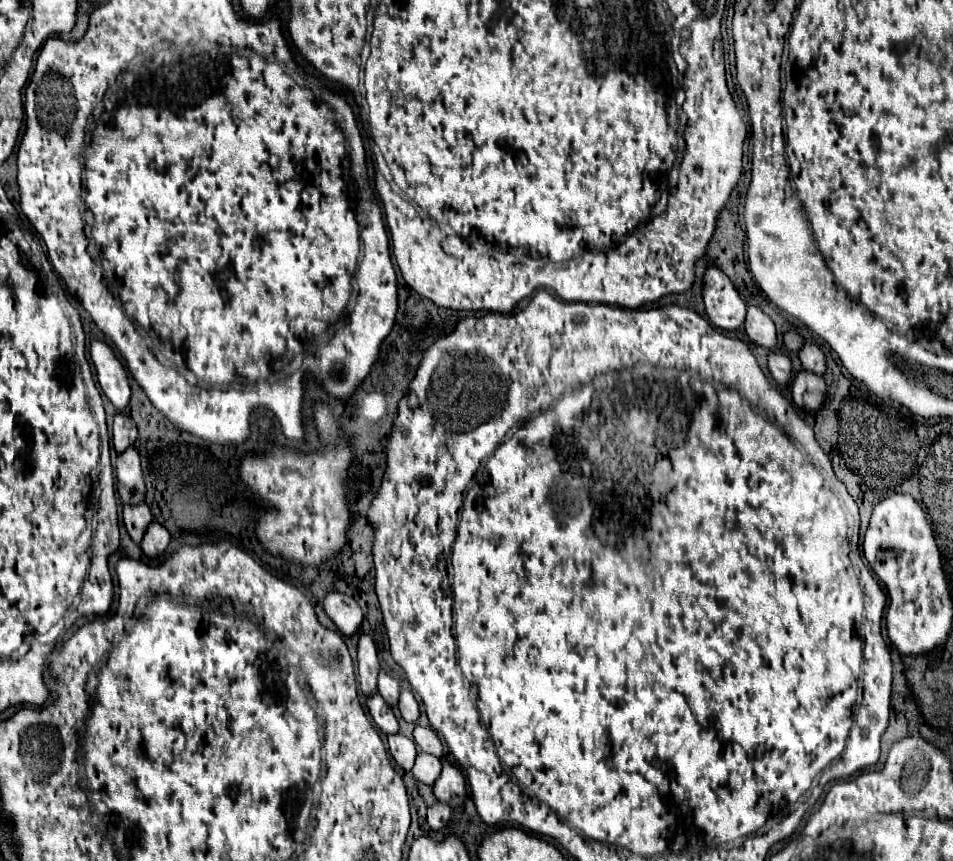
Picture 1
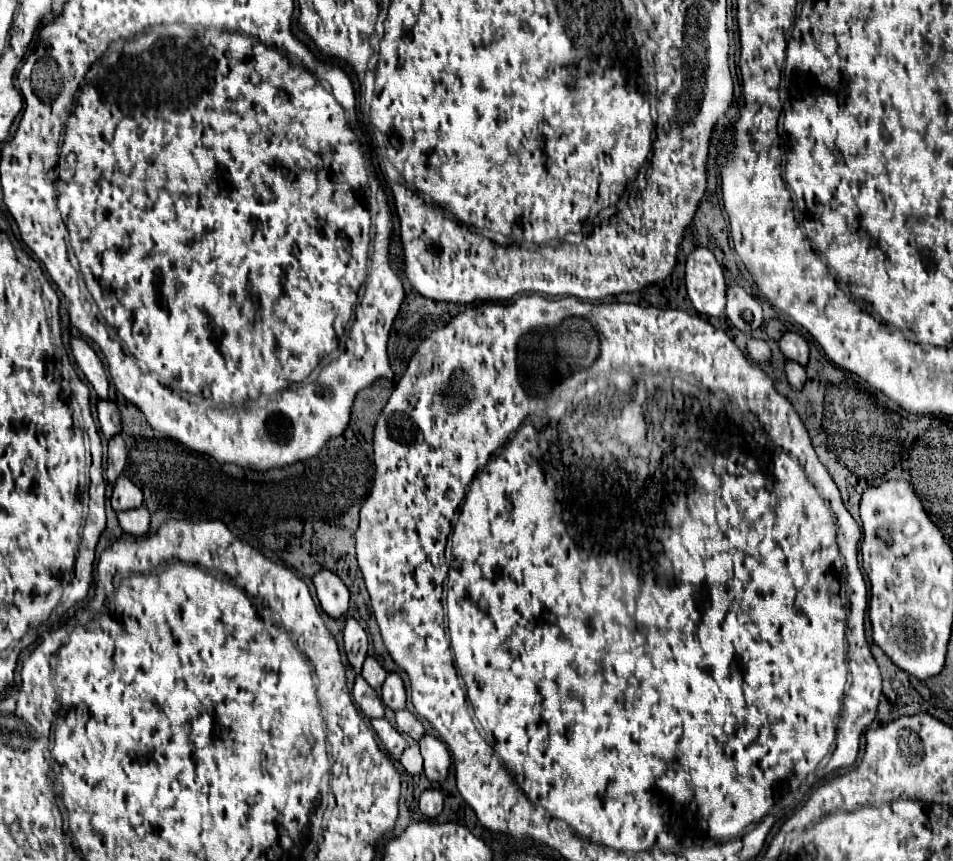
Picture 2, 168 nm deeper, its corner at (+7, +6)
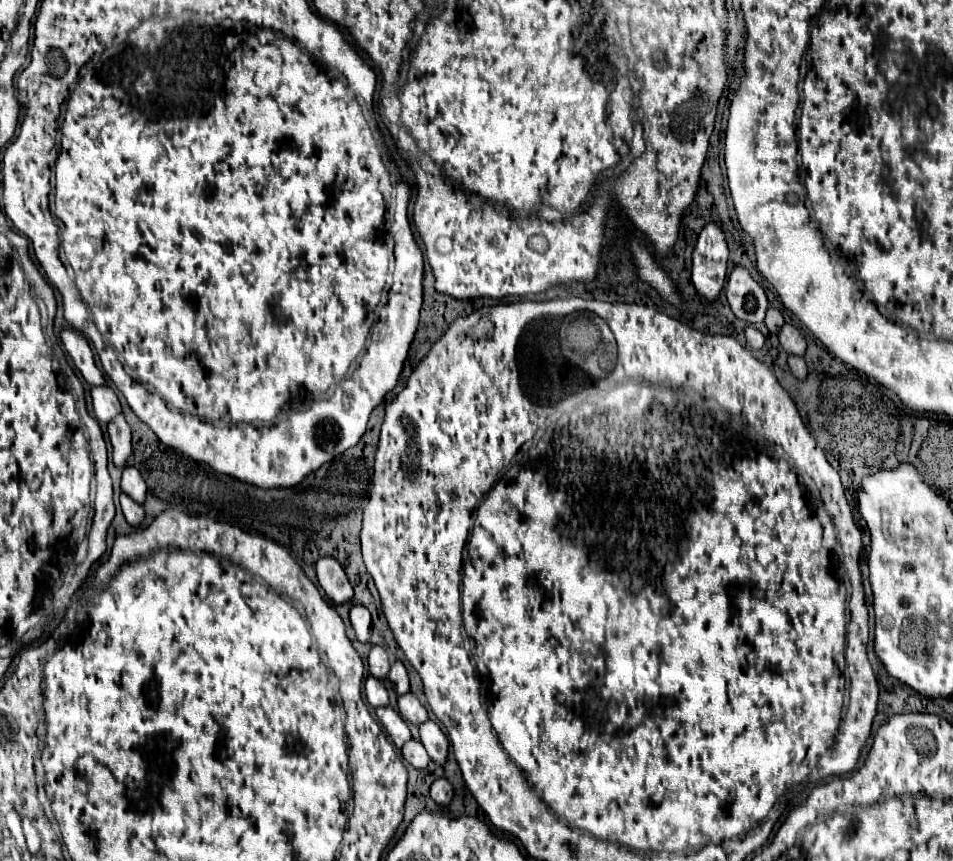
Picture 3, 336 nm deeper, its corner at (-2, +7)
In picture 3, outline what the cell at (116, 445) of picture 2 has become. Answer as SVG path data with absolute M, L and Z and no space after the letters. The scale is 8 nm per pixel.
M117 415L109 425L107 425L107 433L109 433L109 441L111 441L111 459L117 467L121 467L127 457L131 455L131 429L125 421L123 415Z

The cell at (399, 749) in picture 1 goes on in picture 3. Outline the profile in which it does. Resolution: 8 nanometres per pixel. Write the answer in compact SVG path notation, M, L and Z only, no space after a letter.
M377 707L375 713L377 713L379 721L383 723L385 731L389 733L389 737L393 739L393 743L397 745L397 749L401 749L405 745L405 741L411 739L411 731L409 731L407 723L403 721L403 717L393 707Z

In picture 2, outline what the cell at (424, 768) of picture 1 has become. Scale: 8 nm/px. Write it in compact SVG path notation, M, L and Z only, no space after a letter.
M412 744L412 746L408 746L406 750L404 750L404 754L400 756L400 764L404 766L404 770L408 772L408 774L422 774L422 754L420 754L420 750L418 750L418 744Z

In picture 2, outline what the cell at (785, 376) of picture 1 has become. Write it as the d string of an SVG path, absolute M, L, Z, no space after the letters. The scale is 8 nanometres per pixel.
M750 340L748 342L748 354L758 364L770 364L770 358L772 358L770 346L764 340Z

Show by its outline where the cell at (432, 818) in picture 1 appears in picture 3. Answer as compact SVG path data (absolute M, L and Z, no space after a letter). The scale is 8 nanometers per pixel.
M435 779L431 785L431 799L437 805L449 805L453 797L453 787L447 779Z

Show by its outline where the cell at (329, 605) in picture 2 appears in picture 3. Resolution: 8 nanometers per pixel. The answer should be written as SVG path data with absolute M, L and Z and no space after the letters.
M321 557L315 563L317 569L317 579L319 585L323 587L325 595L333 601L333 603L347 603L353 599L353 587L343 571L343 567L339 565L337 559L333 557Z

